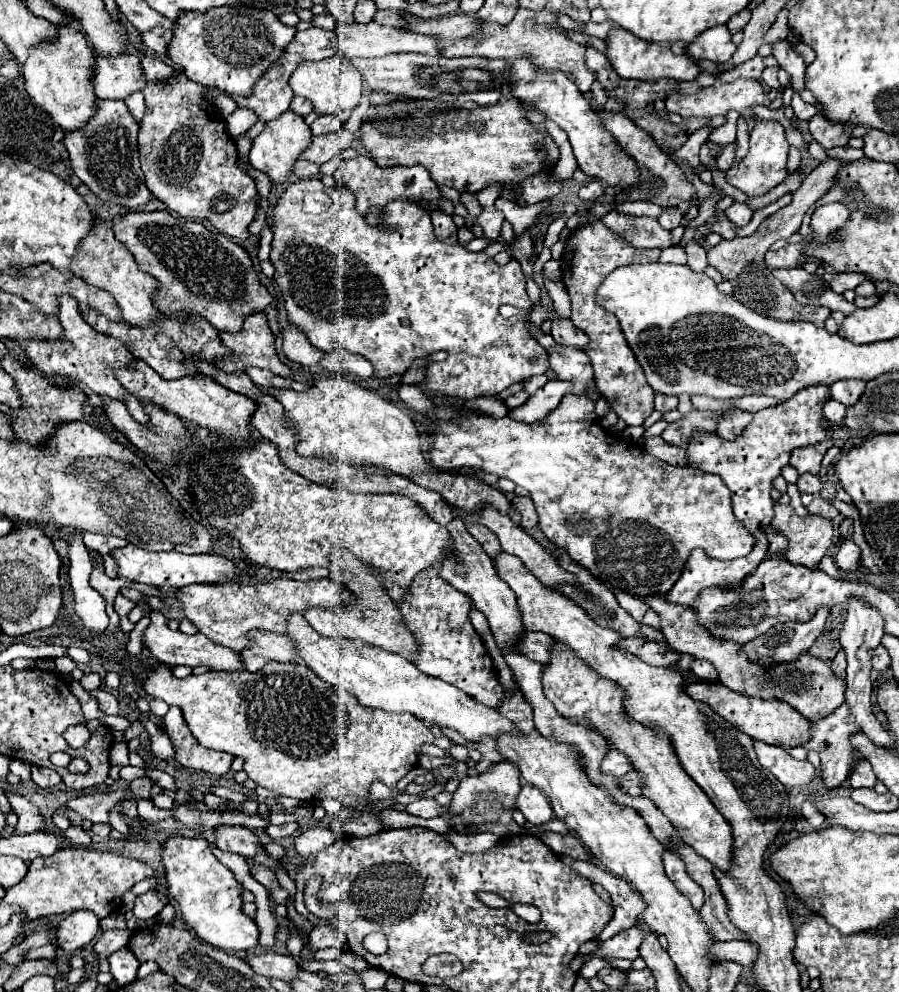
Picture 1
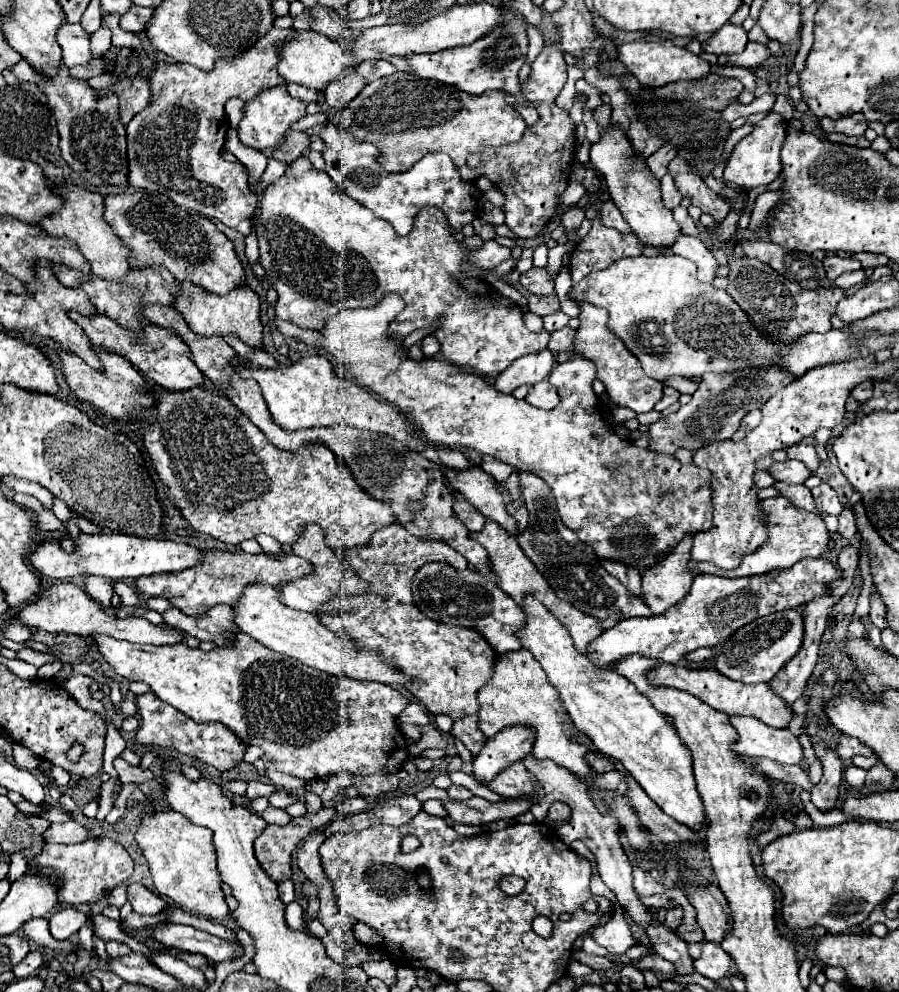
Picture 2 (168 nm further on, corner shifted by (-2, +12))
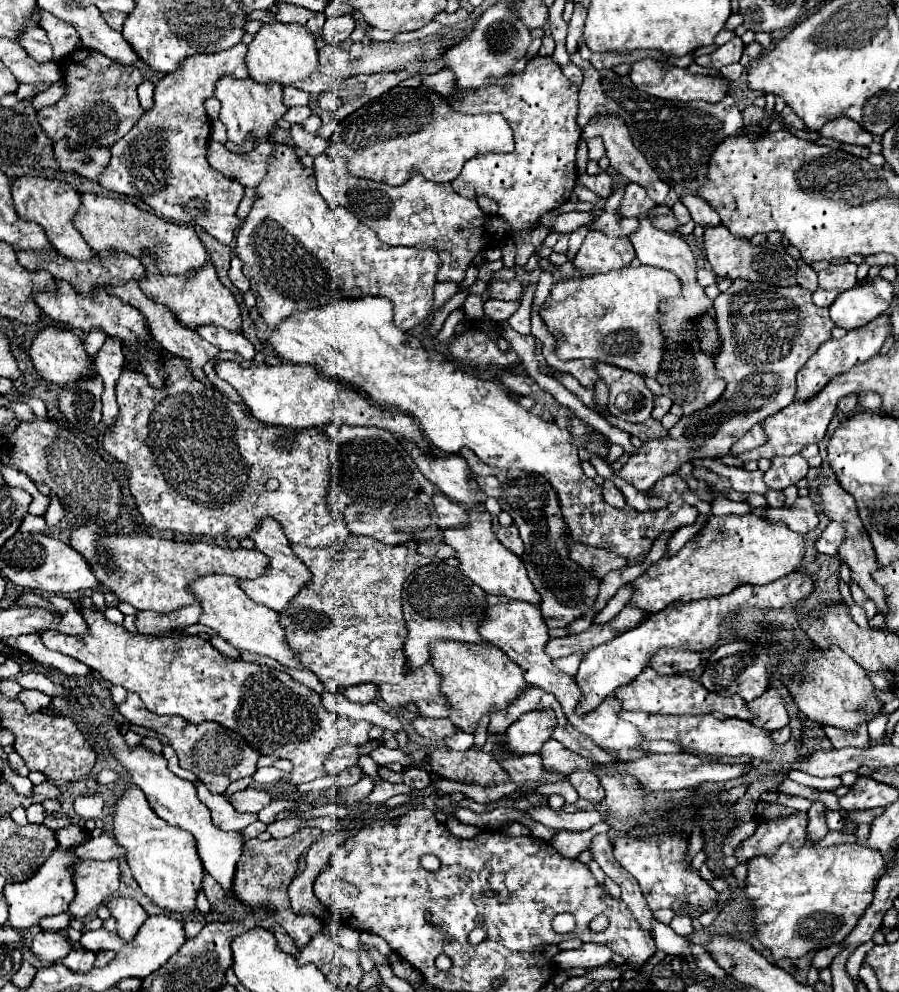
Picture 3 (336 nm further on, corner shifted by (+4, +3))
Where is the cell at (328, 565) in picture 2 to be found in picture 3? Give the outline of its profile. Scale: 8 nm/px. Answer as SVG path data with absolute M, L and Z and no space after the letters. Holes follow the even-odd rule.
M263 519L261 525L259 525L259 529L253 531L251 539L255 541L255 547L257 547L261 553L269 555L269 559L271 559L269 567L271 567L271 569L269 569L269 575L265 575L265 577L261 577L261 579L255 579L255 581L239 581L239 583L241 583L243 591L245 591L255 603L261 603L261 605L265 605L265 607L269 607L269 609L281 613L281 611L297 597L297 593L299 593L305 585L311 583L313 573L311 573L309 567L293 553L291 541L289 541L287 535L283 533L281 523L277 523L275 519Z

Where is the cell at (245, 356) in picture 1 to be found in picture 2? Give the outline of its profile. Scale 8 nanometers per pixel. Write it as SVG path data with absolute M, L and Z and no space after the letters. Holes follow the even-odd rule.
M179 282L179 290L175 292L173 304L183 318L189 322L191 330L199 336L223 336L237 334L249 346L261 346L263 326L259 320L259 296L249 286L239 286L225 296L215 296L193 282Z

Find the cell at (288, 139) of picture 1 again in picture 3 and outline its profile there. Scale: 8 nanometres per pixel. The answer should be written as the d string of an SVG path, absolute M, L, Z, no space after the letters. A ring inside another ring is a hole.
M225 77L217 83L215 97L221 101L221 115L219 119L227 127L227 139L243 145L247 137L251 137L255 143L265 139L279 119L287 113L287 105L283 103L283 87L281 85L261 85L253 79L233 79Z

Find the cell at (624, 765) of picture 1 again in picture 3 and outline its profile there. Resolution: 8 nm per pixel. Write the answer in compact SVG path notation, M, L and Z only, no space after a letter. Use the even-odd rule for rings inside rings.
M575 769L575 771L571 771L567 777L569 777L571 785L577 789L579 797L589 799L589 801L603 801L605 793L601 791L601 783L599 783L599 779L597 779L595 773Z

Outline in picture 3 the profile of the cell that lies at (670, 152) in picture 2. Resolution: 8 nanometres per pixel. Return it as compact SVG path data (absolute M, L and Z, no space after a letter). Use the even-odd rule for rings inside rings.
M629 183L625 187L625 199L621 201L621 215L637 217L637 215L641 215L641 211L649 211L653 207L655 207L655 203L649 199L647 191L641 185Z

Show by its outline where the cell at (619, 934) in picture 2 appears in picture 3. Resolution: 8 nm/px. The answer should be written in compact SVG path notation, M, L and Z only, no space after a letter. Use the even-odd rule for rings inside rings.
M583 943L579 949L561 951L559 955L553 957L553 961L561 969L571 969L571 967L595 969L607 965L611 961L611 955L613 955L611 947L605 947L601 943Z

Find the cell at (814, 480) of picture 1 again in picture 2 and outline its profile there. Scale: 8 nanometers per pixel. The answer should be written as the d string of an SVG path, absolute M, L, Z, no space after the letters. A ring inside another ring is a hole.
M797 460L773 462L769 468L769 474L775 480L787 482L787 484L803 484L811 476L811 472L803 466L803 462L797 462Z

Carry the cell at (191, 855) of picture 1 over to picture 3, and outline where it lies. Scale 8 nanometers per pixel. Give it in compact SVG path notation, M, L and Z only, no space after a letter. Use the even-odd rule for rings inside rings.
M131 785L115 805L113 833L117 843L127 851L127 863L141 891L159 907L183 915L197 913L197 893L203 889L205 867L197 853L197 841L189 831L171 827L151 811L143 791Z

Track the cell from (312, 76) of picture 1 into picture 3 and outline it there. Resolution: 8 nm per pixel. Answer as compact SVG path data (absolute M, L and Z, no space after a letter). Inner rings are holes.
M285 23L263 25L263 29L255 35L255 39L249 45L247 67L251 79L255 79L257 83L279 83L285 87L305 81L321 67L315 37L297 25L285 25Z

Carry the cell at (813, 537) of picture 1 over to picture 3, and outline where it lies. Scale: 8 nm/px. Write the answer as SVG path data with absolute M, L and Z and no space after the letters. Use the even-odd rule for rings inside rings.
M711 515L699 543L687 543L677 555L661 557L639 579L635 579L635 593L629 603L645 607L649 613L665 609L677 601L691 601L701 597L719 597L733 591L737 585L767 585L801 567L805 557L805 535L793 533L781 521L749 515Z

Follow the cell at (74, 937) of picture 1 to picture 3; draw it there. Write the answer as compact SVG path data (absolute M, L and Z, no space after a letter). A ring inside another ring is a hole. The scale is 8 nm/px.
M39 931L29 947L39 961L55 963L71 951L71 941L61 931Z

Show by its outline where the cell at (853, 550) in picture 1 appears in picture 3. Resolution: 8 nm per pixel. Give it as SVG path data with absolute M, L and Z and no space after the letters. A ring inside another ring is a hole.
M769 687L761 697L753 699L749 707L755 713L755 719L751 721L757 727L765 727L767 731L781 729L789 723L789 715L785 711L785 701L779 695L775 687Z

